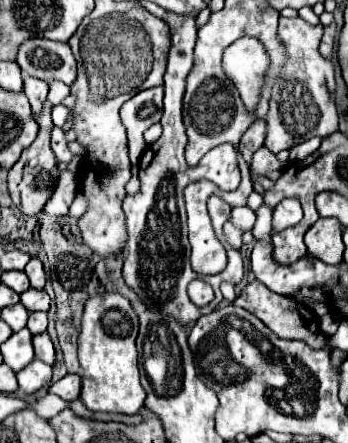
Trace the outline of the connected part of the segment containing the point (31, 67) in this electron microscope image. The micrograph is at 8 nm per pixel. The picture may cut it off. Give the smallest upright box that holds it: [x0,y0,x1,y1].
[16,39,76,85]

